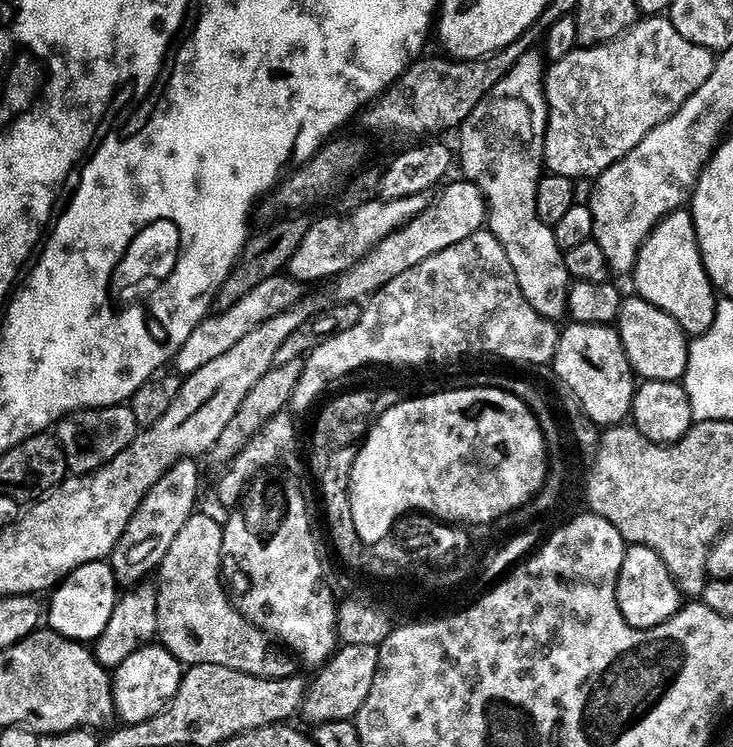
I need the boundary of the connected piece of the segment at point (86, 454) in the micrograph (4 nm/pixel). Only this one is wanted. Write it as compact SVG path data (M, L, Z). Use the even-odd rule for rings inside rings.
M117 406L115 408L85 408L82 412L74 412L71 416L64 417L58 425L58 439L64 447L64 453L68 456L71 471L76 474L87 474L97 472L104 468L114 458L134 443L142 431L141 421L137 420L133 410L128 406Z

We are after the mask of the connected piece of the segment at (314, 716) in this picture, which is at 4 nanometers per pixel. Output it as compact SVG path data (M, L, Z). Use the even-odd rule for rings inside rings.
M374 645L341 647L324 666L326 667L324 672L318 675L314 682L309 683L302 702L300 702L297 717L312 724L314 728L329 724L331 721L355 719L362 706L375 693L381 666L382 652L379 647Z

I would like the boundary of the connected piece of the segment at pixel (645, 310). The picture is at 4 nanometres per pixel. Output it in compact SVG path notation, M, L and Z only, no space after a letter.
M639 298L625 299L620 308L618 331L624 347L628 349L632 369L641 381L683 381L690 363L690 337L669 312Z

